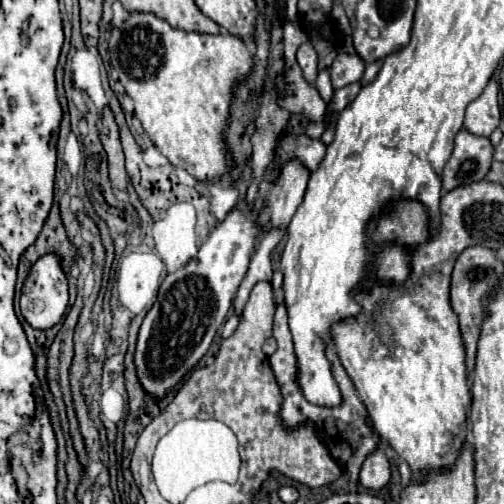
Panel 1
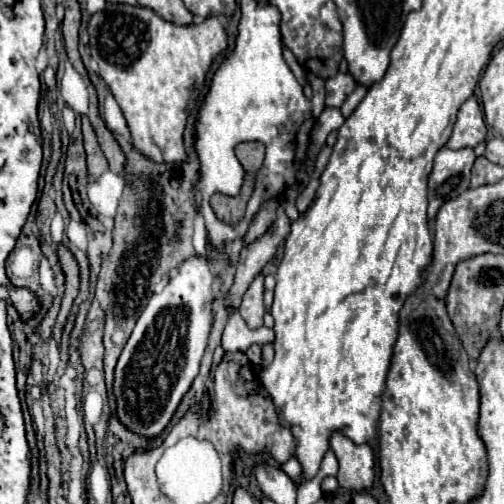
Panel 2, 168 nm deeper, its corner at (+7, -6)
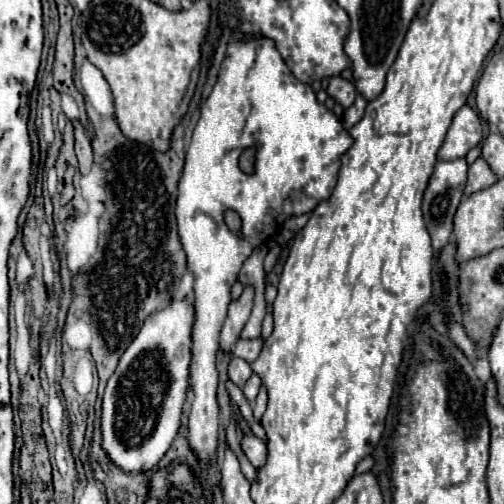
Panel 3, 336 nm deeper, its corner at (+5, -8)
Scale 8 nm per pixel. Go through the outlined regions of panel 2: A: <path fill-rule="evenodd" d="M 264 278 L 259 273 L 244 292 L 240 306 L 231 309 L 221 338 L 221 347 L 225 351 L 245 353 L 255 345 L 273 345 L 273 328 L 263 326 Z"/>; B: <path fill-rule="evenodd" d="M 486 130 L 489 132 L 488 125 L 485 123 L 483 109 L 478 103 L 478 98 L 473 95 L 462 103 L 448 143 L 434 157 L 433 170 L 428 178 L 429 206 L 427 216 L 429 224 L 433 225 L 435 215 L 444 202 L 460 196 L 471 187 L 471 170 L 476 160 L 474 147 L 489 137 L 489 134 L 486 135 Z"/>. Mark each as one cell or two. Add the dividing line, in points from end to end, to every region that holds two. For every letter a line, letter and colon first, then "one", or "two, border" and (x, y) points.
A: two, border (239, 307), (238, 310), (241, 317), (251, 328), (263, 326)
B: two, border (446, 147), (455, 149), (468, 146), (473, 149)

